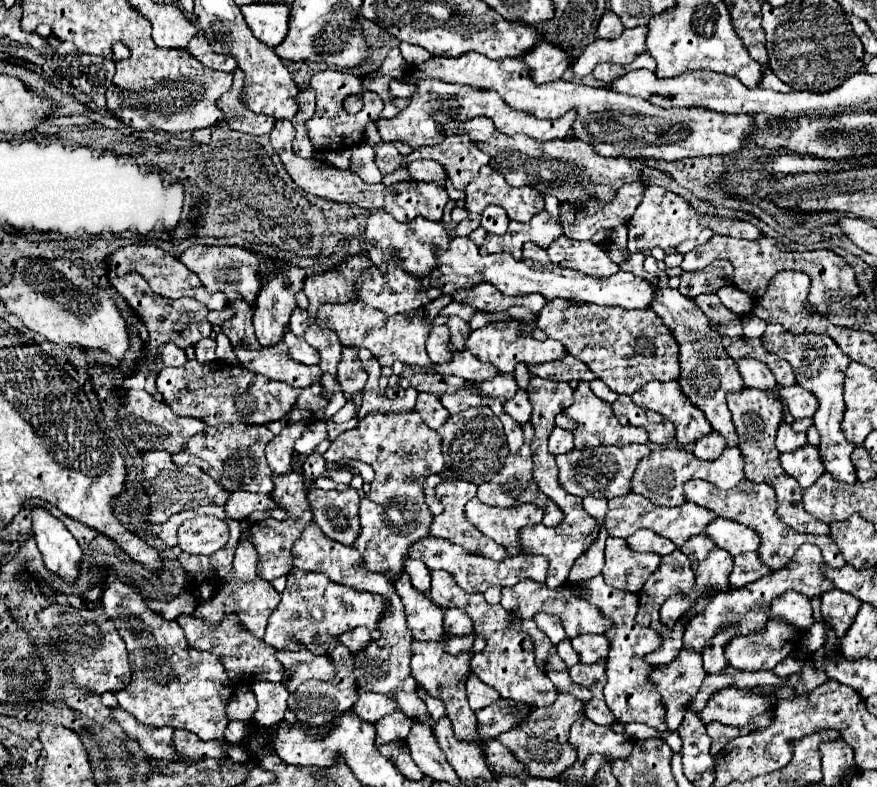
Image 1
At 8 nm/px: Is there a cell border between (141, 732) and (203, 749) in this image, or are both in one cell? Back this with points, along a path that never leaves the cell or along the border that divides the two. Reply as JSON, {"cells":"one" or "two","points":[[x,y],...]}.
{"cells":"two","points":[[175,729],[173,735],[173,743],[175,749],[177,750],[177,753],[179,754],[179,757],[200,760]]}

